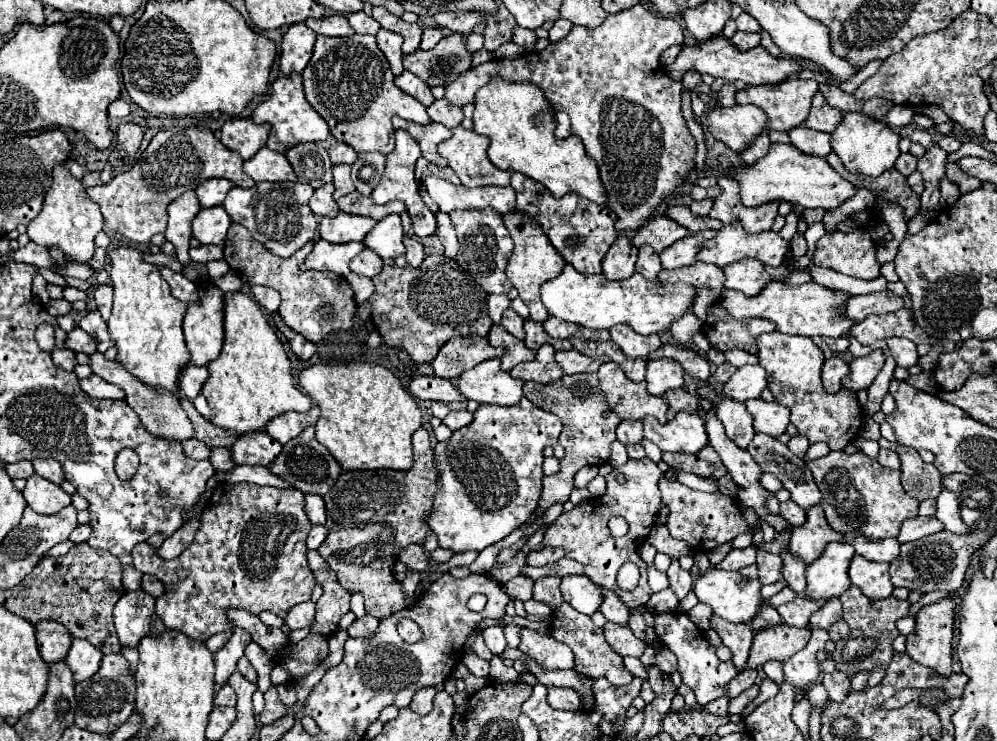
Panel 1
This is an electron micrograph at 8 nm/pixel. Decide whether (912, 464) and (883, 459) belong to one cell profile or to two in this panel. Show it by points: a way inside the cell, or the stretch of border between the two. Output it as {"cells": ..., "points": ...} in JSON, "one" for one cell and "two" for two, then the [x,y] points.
{"cells":"two","points":[[880,448],[884,448],[885,450],[894,450],[894,452],[897,452],[901,461],[900,470]]}

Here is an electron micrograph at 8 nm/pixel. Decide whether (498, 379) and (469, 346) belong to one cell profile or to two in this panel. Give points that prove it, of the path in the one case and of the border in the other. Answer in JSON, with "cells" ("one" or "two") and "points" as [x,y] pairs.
{"cells":"two","points":[[455,382],[463,372],[471,370],[477,364],[488,359],[500,359]]}

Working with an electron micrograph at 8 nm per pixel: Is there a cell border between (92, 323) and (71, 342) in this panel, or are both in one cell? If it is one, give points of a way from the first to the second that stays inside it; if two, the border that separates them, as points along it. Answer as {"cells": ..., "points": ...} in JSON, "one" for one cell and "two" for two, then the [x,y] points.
{"cells":"two","points":[[78,325],[83,330],[85,330],[85,332],[87,332],[89,336],[92,336],[96,340],[96,351]]}

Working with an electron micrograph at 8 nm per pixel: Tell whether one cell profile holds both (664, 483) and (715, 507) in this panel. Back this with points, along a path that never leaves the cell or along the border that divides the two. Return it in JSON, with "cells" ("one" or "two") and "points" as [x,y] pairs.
{"cells":"one","points":[[688,494]]}

